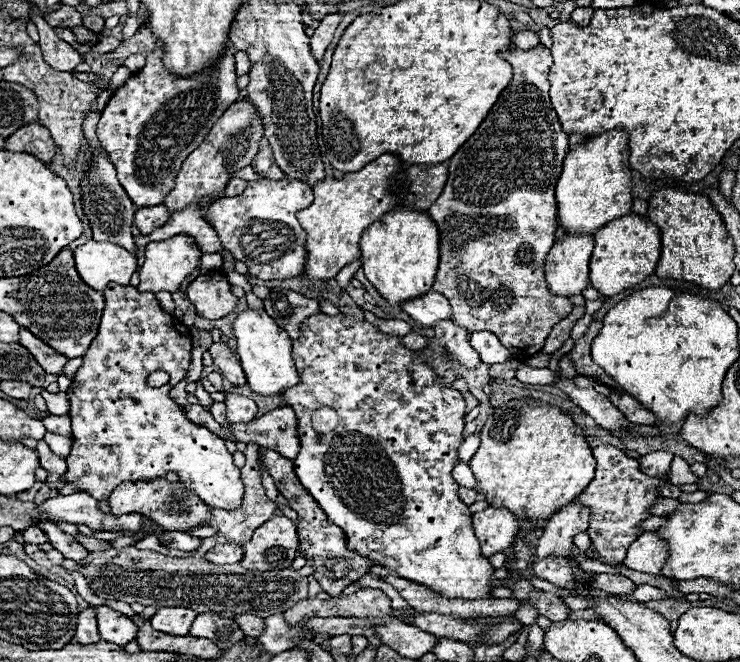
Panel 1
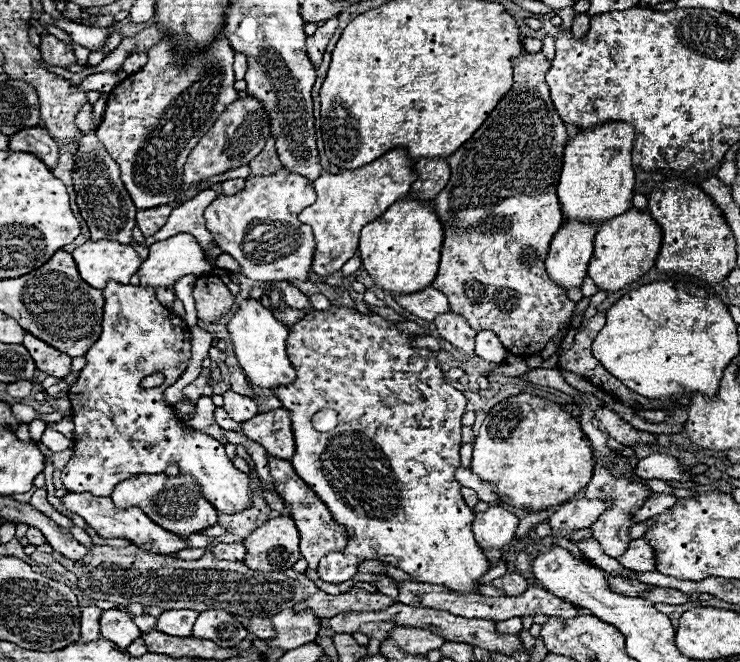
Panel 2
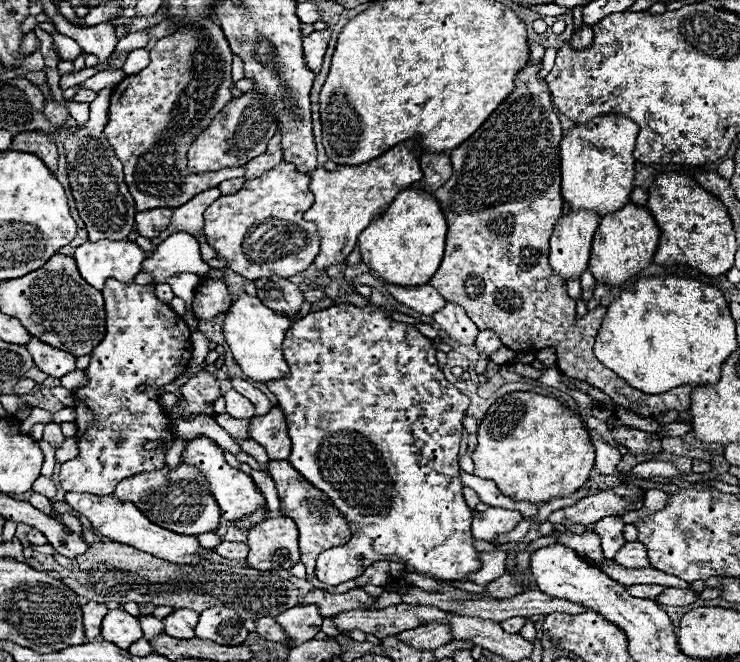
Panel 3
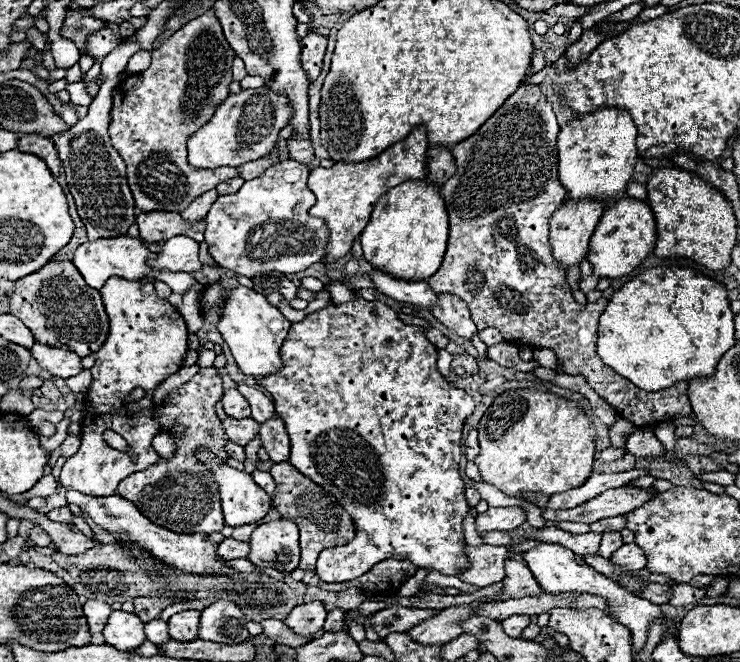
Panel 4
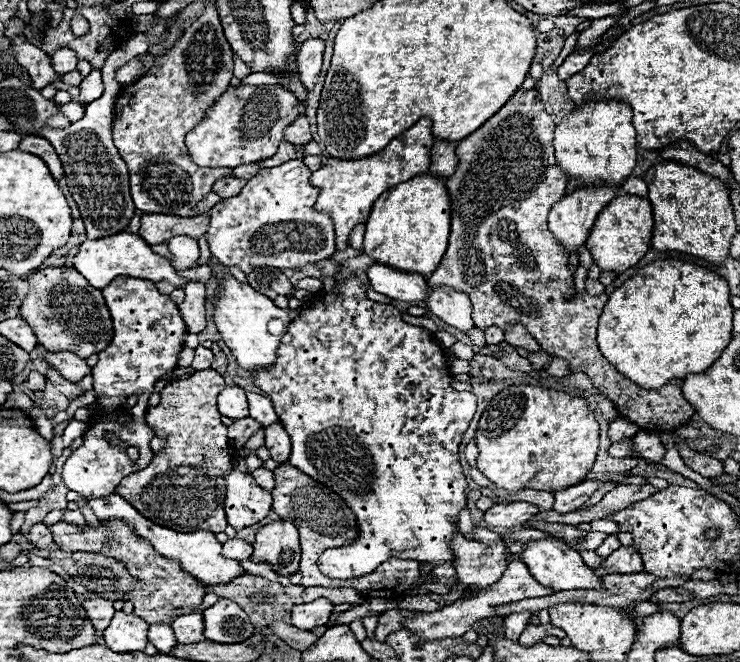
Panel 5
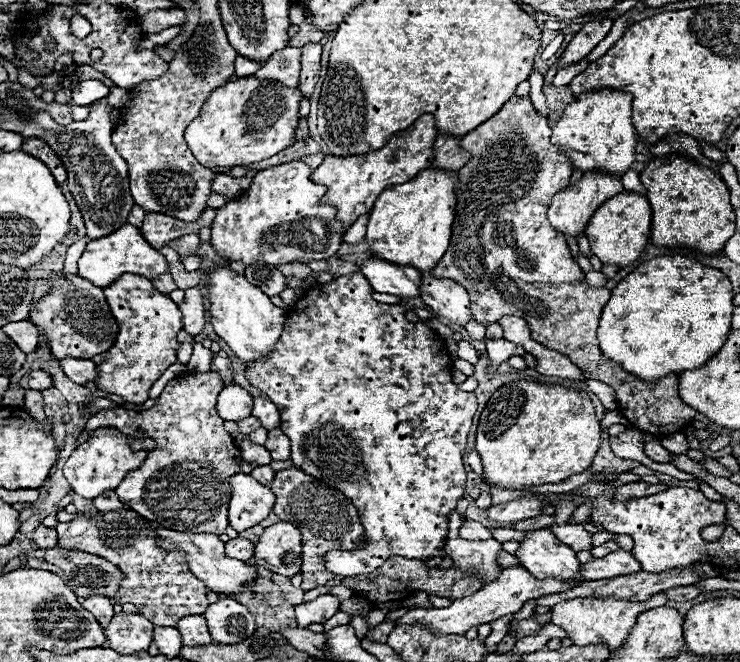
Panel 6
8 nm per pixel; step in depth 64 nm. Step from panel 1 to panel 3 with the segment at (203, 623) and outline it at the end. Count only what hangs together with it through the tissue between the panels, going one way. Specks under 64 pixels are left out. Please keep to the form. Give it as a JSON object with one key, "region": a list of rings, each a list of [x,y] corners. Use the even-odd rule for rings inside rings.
{"region":[[[218,604],[200,612],[196,636],[224,646],[240,646],[246,640],[248,630],[244,628],[244,620],[236,614],[236,610]]]}

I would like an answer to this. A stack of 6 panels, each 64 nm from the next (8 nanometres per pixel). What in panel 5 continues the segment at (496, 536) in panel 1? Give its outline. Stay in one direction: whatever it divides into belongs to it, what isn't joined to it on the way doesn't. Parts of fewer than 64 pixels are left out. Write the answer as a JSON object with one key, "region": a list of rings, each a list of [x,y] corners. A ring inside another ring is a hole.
{"region":[[[510,502],[510,504],[494,504],[484,512],[484,520],[496,530],[510,530],[528,522],[534,514],[538,514],[538,506],[528,502]]]}

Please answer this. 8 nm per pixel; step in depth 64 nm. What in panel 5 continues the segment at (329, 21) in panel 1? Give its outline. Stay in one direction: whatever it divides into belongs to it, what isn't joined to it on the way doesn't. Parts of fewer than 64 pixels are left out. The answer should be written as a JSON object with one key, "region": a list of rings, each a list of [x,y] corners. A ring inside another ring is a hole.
{"region":[[[310,38],[300,46],[298,66],[300,66],[300,80],[306,86],[306,90],[312,90],[318,80],[318,74],[322,70],[322,52],[324,42],[320,38]]]}

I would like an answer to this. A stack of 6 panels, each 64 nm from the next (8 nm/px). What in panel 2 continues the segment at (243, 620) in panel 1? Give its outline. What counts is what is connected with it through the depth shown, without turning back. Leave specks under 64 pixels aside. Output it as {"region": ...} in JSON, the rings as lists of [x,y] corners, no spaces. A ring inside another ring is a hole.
{"region":[[[250,618],[248,632],[252,632],[252,634],[260,636],[262,640],[268,640],[268,638],[276,636],[274,626],[272,626],[272,620],[268,620],[268,618]]]}

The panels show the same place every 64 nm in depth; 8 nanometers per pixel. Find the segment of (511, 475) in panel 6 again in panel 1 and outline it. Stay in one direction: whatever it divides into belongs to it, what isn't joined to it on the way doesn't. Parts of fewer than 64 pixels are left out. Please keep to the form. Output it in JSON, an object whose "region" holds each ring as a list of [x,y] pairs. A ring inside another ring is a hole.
{"region":[[[532,398],[510,400],[494,408],[494,414],[488,416],[480,430],[480,448],[468,464],[476,476],[478,488],[484,492],[486,502],[494,508],[508,508],[518,520],[546,520],[564,504],[576,500],[592,482],[596,468],[592,450],[586,438],[580,434],[576,422],[560,408]]]}

